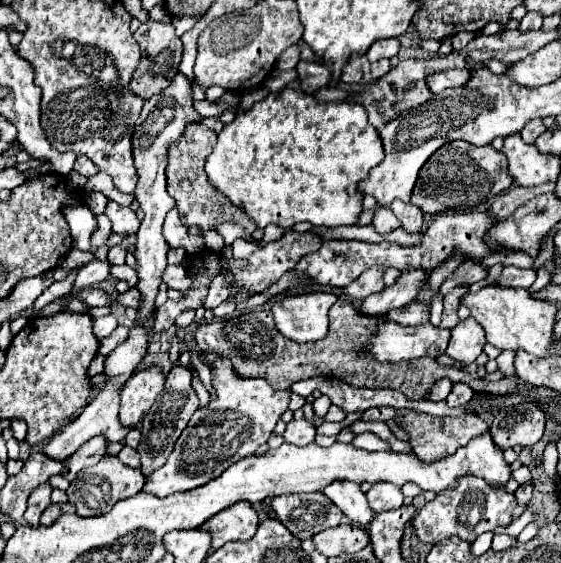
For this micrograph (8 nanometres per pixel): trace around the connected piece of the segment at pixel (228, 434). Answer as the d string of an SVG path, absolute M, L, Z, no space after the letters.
M202 352L200 360L214 368L214 396L210 396L210 402L204 408L194 412L174 446L174 454L170 454L166 466L158 470L154 478L146 478L142 492L152 492L164 498L176 492L198 488L210 482L210 478L218 478L218 474L238 462L238 458L254 454L256 448L270 438L276 422L288 410L288 390L274 390L264 378L238 376L230 364L230 358L224 358L216 352Z

